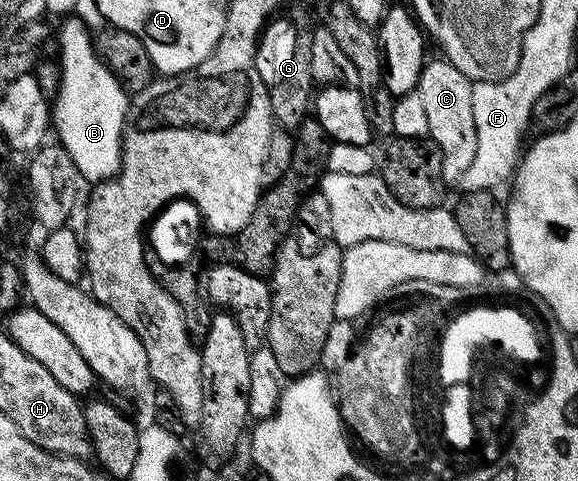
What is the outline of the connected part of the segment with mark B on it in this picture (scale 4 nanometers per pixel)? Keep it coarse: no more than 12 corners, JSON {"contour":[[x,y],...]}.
{"contour":[[66,19],[51,128],[86,181],[121,170],[130,97]]}

